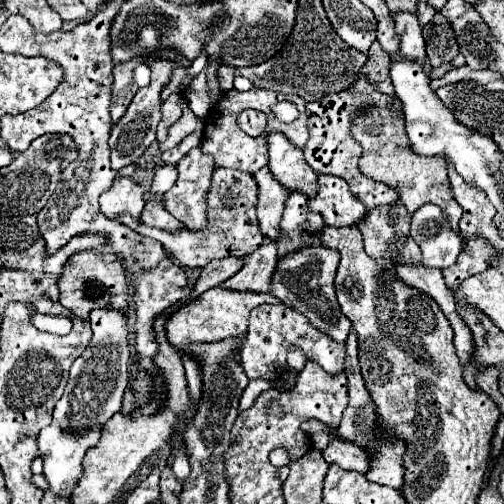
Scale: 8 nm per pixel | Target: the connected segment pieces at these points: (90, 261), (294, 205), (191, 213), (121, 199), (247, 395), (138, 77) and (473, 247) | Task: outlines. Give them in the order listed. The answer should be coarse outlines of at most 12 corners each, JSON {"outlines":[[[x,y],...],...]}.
{"outlines":[[[73,253],[57,285],[83,321],[97,307],[127,313],[125,267],[115,253]],[[289,193],[277,257],[319,247],[325,221],[303,193]],[[201,147],[179,161],[179,179],[163,195],[185,227],[207,225],[207,189],[215,161]],[[117,177],[99,197],[107,217],[141,217],[143,189],[131,177]],[[253,379],[241,395],[239,411],[247,411],[261,391],[277,385],[275,381]],[[145,63],[135,67],[137,85],[147,85],[151,69]],[[485,239],[469,241],[455,265],[443,269],[451,289],[481,271],[493,255]]]}

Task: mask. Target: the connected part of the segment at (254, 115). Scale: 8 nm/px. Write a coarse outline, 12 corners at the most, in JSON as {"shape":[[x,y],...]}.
{"shape":[[245,109],[237,123],[257,137],[265,131],[267,117],[261,111]]}

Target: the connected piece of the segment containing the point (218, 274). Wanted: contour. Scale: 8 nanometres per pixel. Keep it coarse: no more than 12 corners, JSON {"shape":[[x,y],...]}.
{"shape":[[241,257],[203,267],[193,293],[203,293],[243,267]]}

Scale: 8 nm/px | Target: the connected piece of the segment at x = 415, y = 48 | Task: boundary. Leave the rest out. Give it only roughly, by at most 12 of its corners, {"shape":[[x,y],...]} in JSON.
{"shape":[[415,13],[393,15],[399,51],[425,61],[425,41]]}

